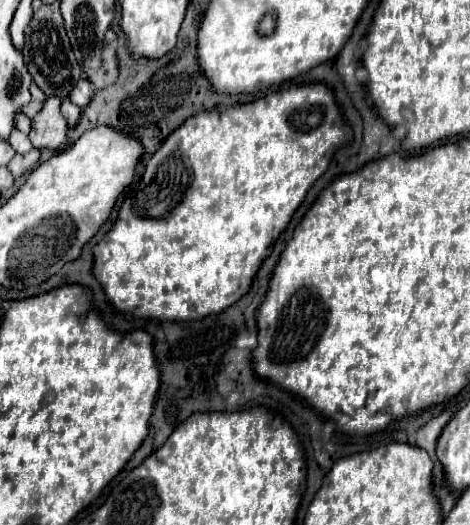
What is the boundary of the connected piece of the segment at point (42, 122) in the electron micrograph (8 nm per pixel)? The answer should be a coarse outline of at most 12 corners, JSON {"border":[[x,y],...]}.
{"border":[[49,97],[33,119],[37,149],[59,149],[67,137],[61,101]]}

